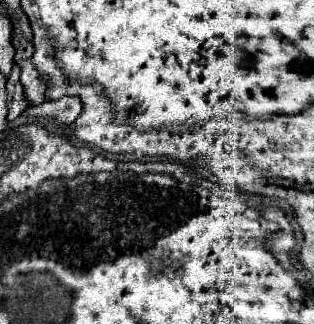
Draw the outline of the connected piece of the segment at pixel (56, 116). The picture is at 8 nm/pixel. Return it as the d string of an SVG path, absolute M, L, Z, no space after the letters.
M64 96L60 100L46 100L44 104L30 106L24 116L48 116L56 124L72 124L82 112L82 102L78 96Z

